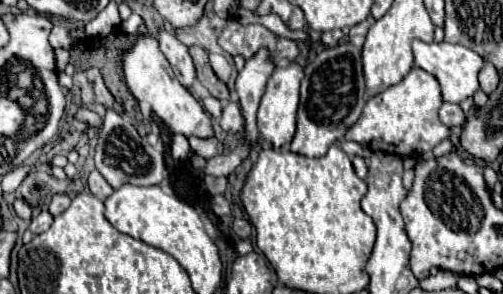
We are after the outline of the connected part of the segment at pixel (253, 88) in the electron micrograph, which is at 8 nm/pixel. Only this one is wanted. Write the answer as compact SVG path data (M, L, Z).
M261 48L245 62L245 68L239 72L237 82L235 82L237 94L241 98L243 118L245 118L245 132L251 142L255 142L259 138L257 124L255 124L255 112L257 112L259 100L265 92L265 84L267 84L269 76L273 74L275 66L277 64L275 64L275 60L271 60L271 54L267 52L267 48Z

